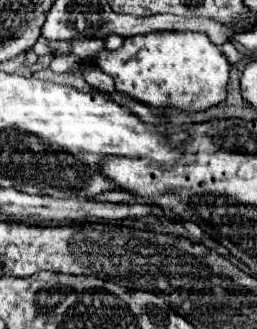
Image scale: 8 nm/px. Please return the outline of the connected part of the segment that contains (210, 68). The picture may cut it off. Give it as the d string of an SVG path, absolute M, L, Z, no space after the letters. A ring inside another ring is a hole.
M150 32L150 34L138 34L130 36L124 40L122 48L118 50L102 50L96 58L94 64L110 74L116 82L116 92L122 92L126 96L132 96L134 100L150 106L174 106L182 108L186 112L196 112L196 110L206 110L210 106L216 106L226 100L226 86L228 86L228 74L230 74L230 64L222 50L206 38L202 32Z

